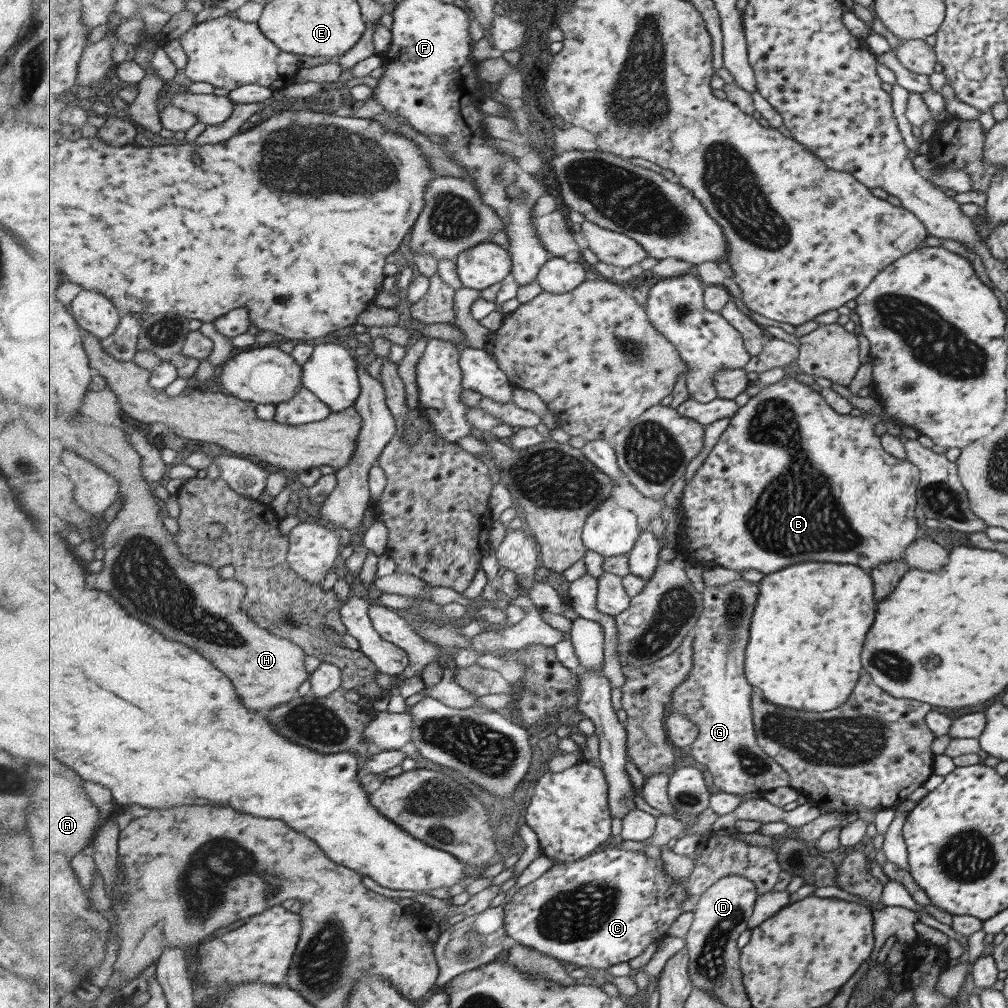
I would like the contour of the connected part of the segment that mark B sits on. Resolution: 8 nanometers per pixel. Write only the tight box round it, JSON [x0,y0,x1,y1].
[675,378,918,576]

